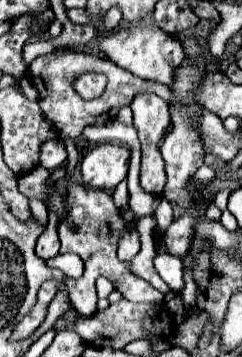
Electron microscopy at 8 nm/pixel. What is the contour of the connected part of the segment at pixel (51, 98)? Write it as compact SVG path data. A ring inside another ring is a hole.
M62 49L62 53L48 53L48 55L40 55L34 59L34 65L30 65L28 69L30 73L30 79L38 85L40 89L40 107L42 111L54 121L56 129L60 131L60 137L66 139L66 137L72 137L76 139L82 129L90 123L98 123L98 121L110 121L116 117L116 113L120 111L120 107L124 105L130 105L132 97L138 93L138 91L150 91L150 93L156 93L160 95L162 99L166 99L168 103L172 103L172 93L166 85L162 83L154 83L154 81L144 81L136 75L132 75L130 71L114 65L110 59L102 59L98 55L90 55L90 53L84 53L84 51L74 51L74 49ZM86 71L94 71L94 73L104 73L108 77L108 85L106 85L106 91L102 93L102 97L98 99L92 99L92 101L86 101L82 99L74 89L72 89L72 81L80 75L80 73L86 73Z

